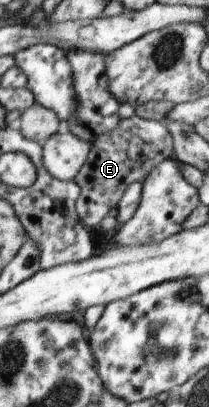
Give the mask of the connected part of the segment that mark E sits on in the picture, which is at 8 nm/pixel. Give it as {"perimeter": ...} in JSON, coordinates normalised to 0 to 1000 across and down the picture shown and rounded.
{"perimeter":[[[636,278],[608,292],[579,292],[545,319],[478,329],[435,359],[411,398],[349,437],[388,467],[364,494],[364,521],[411,560],[459,560],[517,521],[560,509],[622,452],[679,447],[727,413],[794,388],[833,386],[828,339],[794,307]]]}

